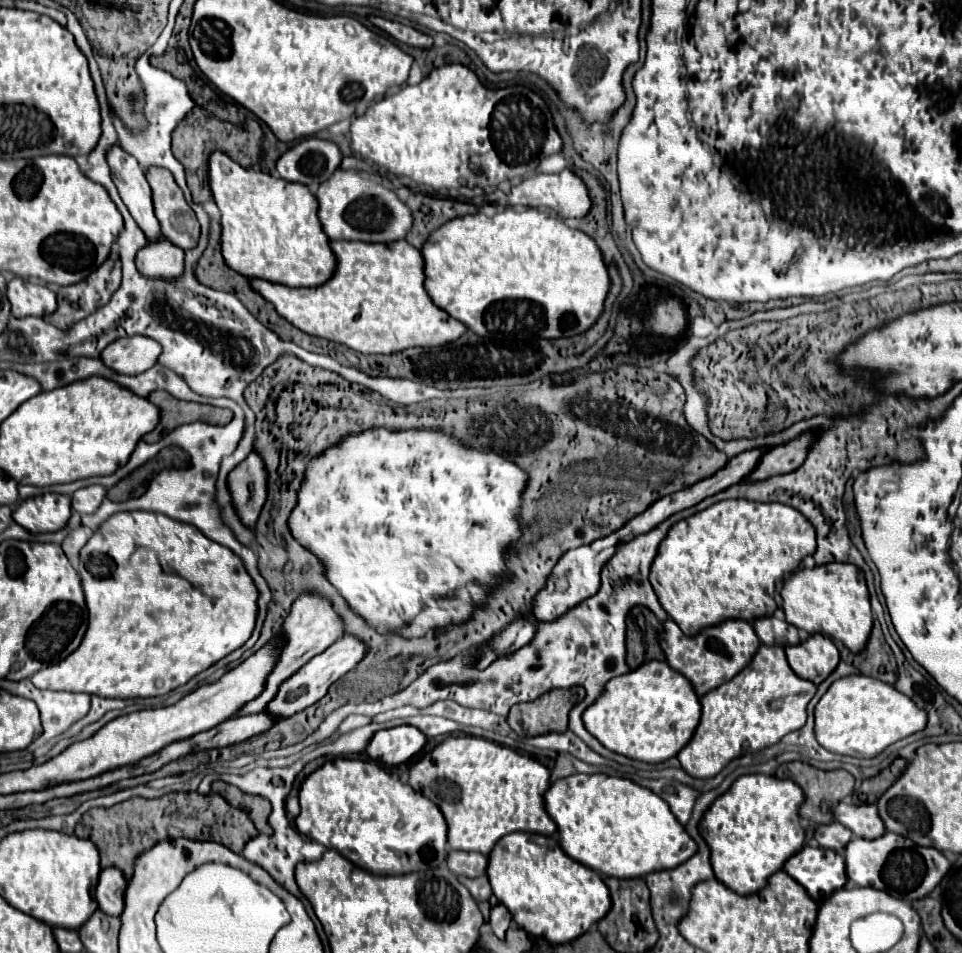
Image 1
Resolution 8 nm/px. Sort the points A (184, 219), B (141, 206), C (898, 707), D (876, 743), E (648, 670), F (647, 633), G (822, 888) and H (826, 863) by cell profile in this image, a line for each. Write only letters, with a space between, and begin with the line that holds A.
A
B
C D
E
F
G H

